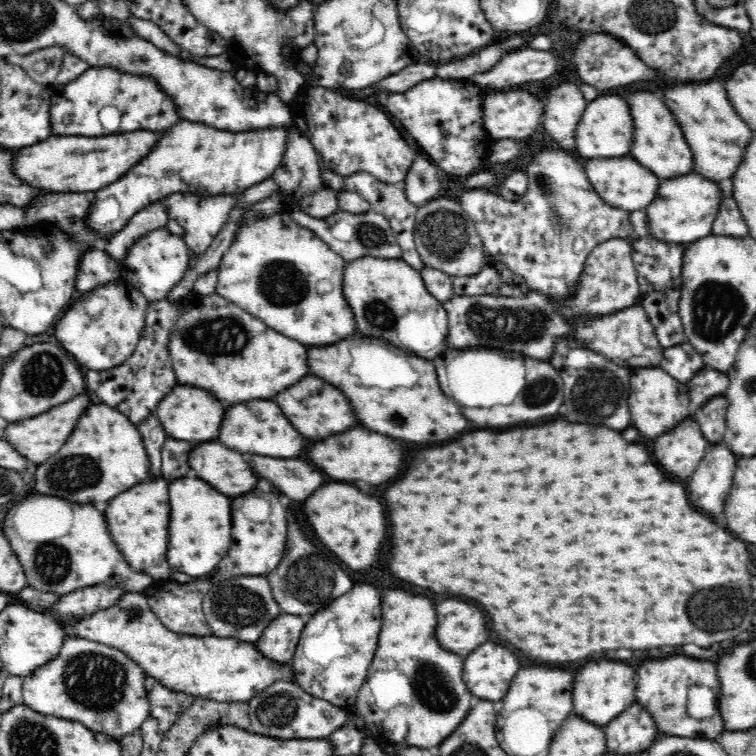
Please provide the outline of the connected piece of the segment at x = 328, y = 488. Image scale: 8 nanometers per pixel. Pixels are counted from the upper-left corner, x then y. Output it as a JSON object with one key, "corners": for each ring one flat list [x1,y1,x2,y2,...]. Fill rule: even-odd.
{"corners":[[334,482,322,486,310,498,306,498,302,512,314,536,352,570,364,570,380,558,388,538,388,520,384,504,378,498,368,498,368,494,362,494,354,486]]}

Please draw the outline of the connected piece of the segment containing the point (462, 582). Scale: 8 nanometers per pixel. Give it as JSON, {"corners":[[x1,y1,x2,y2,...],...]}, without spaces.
{"corners":[[550,422,538,428,510,430,510,432,472,432,460,440,418,452,408,464,406,472,388,486,384,492,384,504,390,520,390,572,414,586,432,590,434,594,468,596,478,602,492,620,492,630,500,632,496,638,508,642,532,660,542,662,574,662,590,658,594,652,616,648,660,648,660,646,710,646,714,642,743,638,752,624,752,588,748,564,750,552,744,542,716,526,712,520,692,510,688,494,682,484,664,478,654,464,648,450,642,446,624,442,622,436,606,426,588,426,572,422]]}

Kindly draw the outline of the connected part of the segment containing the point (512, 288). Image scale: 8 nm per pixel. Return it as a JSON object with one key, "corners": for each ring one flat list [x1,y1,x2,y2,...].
{"corners":[[484,252,484,266,480,272,451,279,457,296,490,294,523,297,531,291,521,276,514,274,503,262,487,252]]}

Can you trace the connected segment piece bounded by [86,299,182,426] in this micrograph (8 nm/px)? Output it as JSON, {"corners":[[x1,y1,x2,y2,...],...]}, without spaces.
{"corners":[[152,301,146,310,145,329,137,351,122,364,110,370,88,370,86,386,90,394,96,394,104,404,119,410,134,425,140,425,157,408,157,404,177,384,170,356,171,328,182,314,182,302]]}

